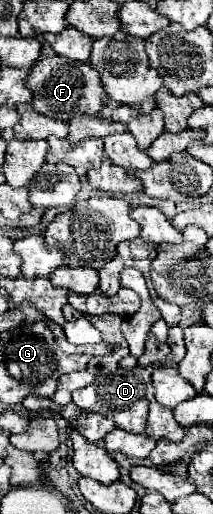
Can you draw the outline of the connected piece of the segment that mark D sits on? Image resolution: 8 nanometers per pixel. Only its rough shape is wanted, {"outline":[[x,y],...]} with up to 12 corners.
{"outline":[[118,369],[74,391],[84,411],[142,433],[152,371]]}

